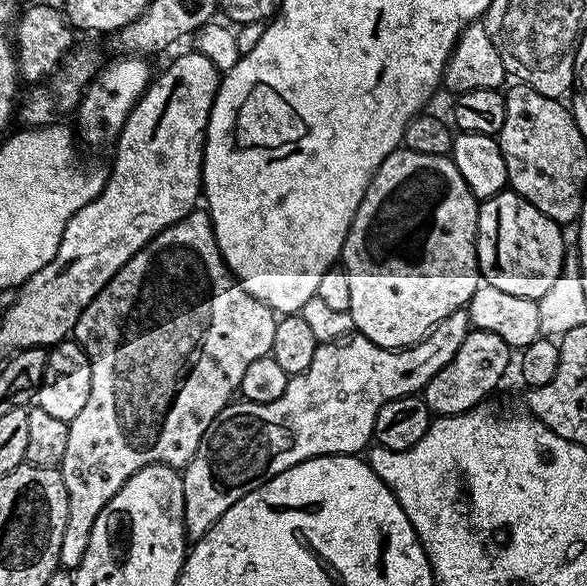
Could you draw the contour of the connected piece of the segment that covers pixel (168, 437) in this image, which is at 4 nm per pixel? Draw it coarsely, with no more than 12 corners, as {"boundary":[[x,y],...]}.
{"boundary":[[202,209],[72,332],[92,393],[60,468],[59,564],[140,468],[185,468],[276,312]]}

